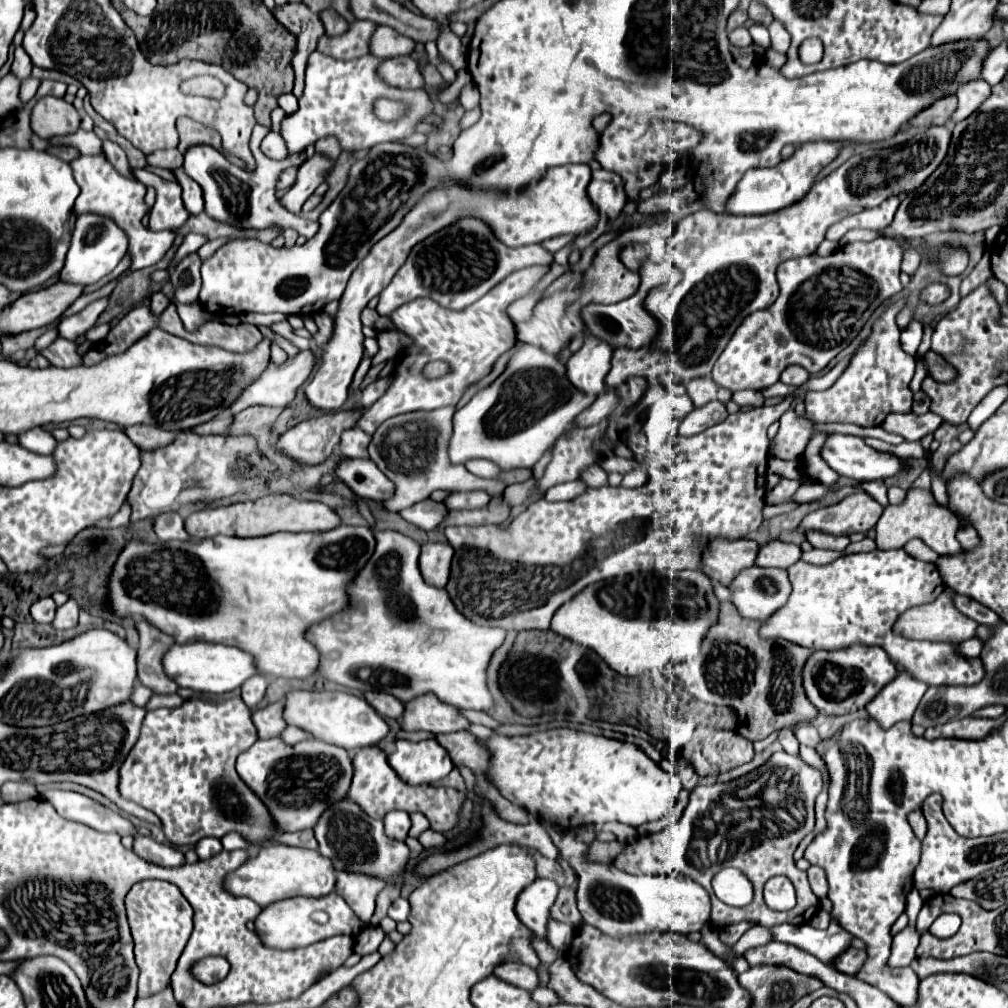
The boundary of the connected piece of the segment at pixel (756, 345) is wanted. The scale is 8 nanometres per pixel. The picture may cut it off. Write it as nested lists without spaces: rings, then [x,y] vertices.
[[[877,238],[873,242],[853,242],[837,248],[831,256],[809,254],[805,258],[787,260],[777,268],[779,298],[765,310],[749,314],[743,324],[735,330],[727,348],[719,356],[713,368],[713,380],[731,390],[763,390],[773,386],[781,372],[789,364],[799,364],[811,374],[821,372],[865,326],[871,314],[891,296],[902,290],[899,282],[899,264],[903,260],[903,246],[887,238]]]

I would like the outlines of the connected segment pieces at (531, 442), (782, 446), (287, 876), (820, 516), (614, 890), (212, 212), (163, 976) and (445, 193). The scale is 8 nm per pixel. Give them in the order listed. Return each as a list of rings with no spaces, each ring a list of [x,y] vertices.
[[[521,344],[507,370],[455,412],[449,460],[451,464],[465,464],[473,458],[487,458],[503,470],[533,468],[557,438],[573,428],[573,418],[593,400],[571,386],[559,358]]]
[[[792,409],[787,410],[779,422],[781,428],[771,440],[771,450],[781,460],[797,460],[803,454],[815,426],[805,418],[797,418]]]
[[[271,844],[271,846],[261,848],[257,852],[257,856],[249,858],[249,862],[245,862],[241,868],[231,872],[225,878],[225,886],[227,886],[227,890],[233,890],[233,894],[247,896],[247,898],[255,900],[261,908],[265,908],[277,900],[285,900],[285,898],[293,898],[293,896],[311,896],[311,898],[327,896],[329,892],[335,890],[335,868],[333,868],[333,862],[329,862],[329,858],[323,858],[315,850],[295,848],[295,846],[287,846],[287,844]]]
[[[857,492],[843,498],[839,504],[807,514],[797,530],[803,534],[809,530],[821,530],[835,536],[849,536],[853,532],[865,534],[877,524],[883,510],[885,508],[867,492]]]
[[[541,820],[545,830],[549,832],[553,844],[559,850],[559,856],[569,862],[569,866],[577,872],[577,906],[583,916],[583,922],[599,928],[603,934],[611,938],[625,938],[635,934],[649,932],[699,932],[703,924],[709,922],[711,902],[709,894],[703,886],[693,882],[691,878],[669,878],[669,876],[635,876],[619,870],[613,862],[593,862],[587,858],[591,844],[577,840],[571,830],[561,830],[551,822]]]
[[[193,146],[185,152],[185,164],[183,170],[187,176],[191,176],[201,188],[203,188],[203,200],[205,200],[205,214],[217,222],[231,224],[243,230],[263,230],[269,224],[279,222],[285,228],[295,228],[301,236],[313,238],[319,230],[319,222],[309,222],[303,216],[295,216],[281,208],[281,204],[275,198],[275,184],[279,180],[279,174],[289,166],[299,166],[305,162],[305,154],[297,154],[289,160],[269,160],[263,156],[263,160],[257,162],[253,172],[247,172],[235,164],[231,164],[221,152],[217,152],[211,146]]]
[[[163,880],[137,882],[125,898],[125,908],[135,940],[135,960],[141,970],[139,998],[149,998],[169,986],[169,978],[193,932],[193,908],[175,884]]]
[[[565,164],[551,168],[537,184],[515,192],[515,194],[497,194],[497,192],[471,192],[463,186],[449,186],[449,190],[435,190],[425,196],[421,204],[417,204],[405,220],[383,240],[373,246],[369,256],[355,268],[349,278],[349,284],[341,296],[339,312],[335,316],[335,328],[331,340],[323,346],[319,356],[319,366],[313,378],[303,384],[307,402],[313,408],[325,412],[339,412],[347,400],[349,384],[353,374],[363,358],[363,332],[361,332],[361,312],[395,276],[395,272],[403,266],[409,250],[431,236],[433,232],[449,226],[453,220],[465,214],[473,214],[483,218],[495,232],[495,236],[507,246],[525,246],[539,244],[555,236],[563,234],[585,234],[591,232],[609,220],[597,210],[597,206],[589,200],[587,186],[591,180],[591,168],[587,164]]]

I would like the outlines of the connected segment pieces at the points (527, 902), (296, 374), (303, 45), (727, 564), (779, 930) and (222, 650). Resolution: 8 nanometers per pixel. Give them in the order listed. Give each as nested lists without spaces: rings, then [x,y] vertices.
[[[537,878],[537,882],[531,882],[525,888],[525,892],[519,894],[515,912],[517,912],[519,920],[529,930],[533,930],[533,934],[539,940],[547,938],[547,922],[551,916],[549,912],[557,898],[557,892],[559,892],[559,886],[555,880]]]
[[[309,350],[299,352],[295,358],[287,358],[283,364],[275,364],[269,360],[267,370],[247,386],[233,406],[229,406],[231,414],[237,414],[249,406],[263,404],[263,406],[287,406],[293,398],[297,388],[307,380],[315,364],[315,358]]]
[[[305,2],[275,6],[275,18],[297,36],[297,52],[293,56],[295,79],[292,93],[300,98],[304,90],[305,66],[309,54],[317,48],[317,42],[325,34],[325,28],[319,14],[309,10]]]
[[[741,538],[735,542],[727,542],[727,540],[711,542],[709,550],[705,554],[703,572],[711,580],[717,580],[723,586],[729,586],[729,582],[733,582],[733,578],[741,570],[755,566],[759,548],[761,548],[761,544],[757,544],[755,540],[749,540],[749,538]]]
[[[833,918],[827,930],[815,930],[809,924],[801,924],[801,926],[781,924],[771,928],[771,932],[773,932],[773,940],[795,944],[829,966],[833,966],[833,958],[837,958],[837,954],[843,954],[853,942],[853,934],[837,926]]]
[[[193,642],[193,644],[175,644],[163,658],[165,672],[173,678],[181,688],[191,688],[195,692],[211,692],[211,694],[225,694],[239,686],[245,680],[259,674],[255,666],[255,658],[247,652],[241,652],[233,646],[223,644],[209,644],[209,642]]]

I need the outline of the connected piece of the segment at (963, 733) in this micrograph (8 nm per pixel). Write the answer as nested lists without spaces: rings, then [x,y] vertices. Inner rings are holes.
[[[965,718],[951,720],[941,726],[933,726],[925,732],[927,740],[935,738],[965,738],[965,740],[981,740],[989,736],[989,732],[1003,726],[1003,720],[985,720],[985,718]]]

